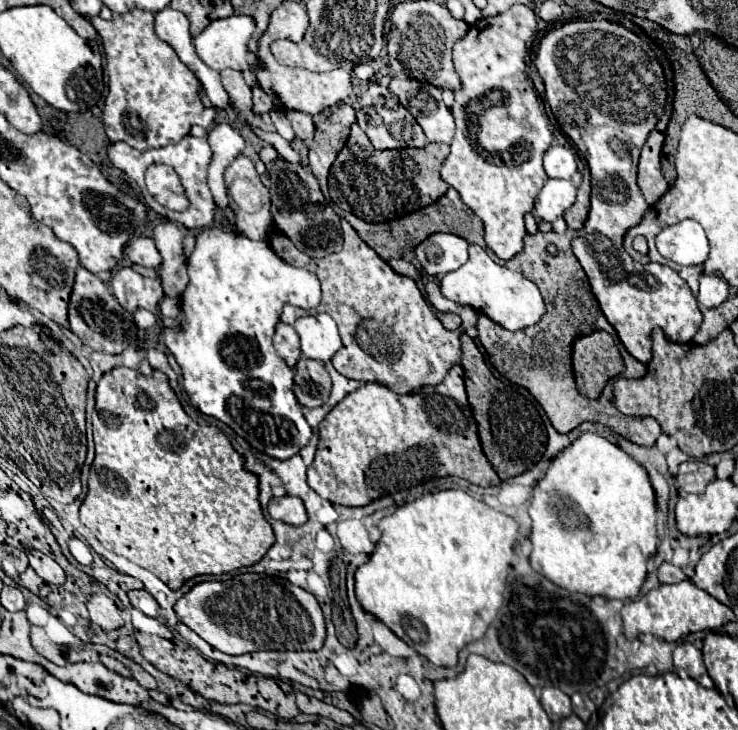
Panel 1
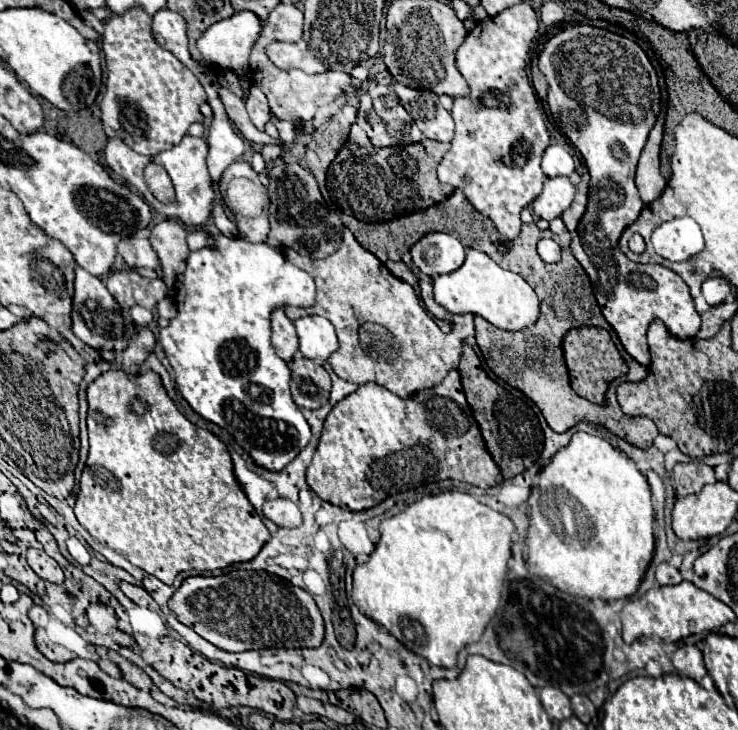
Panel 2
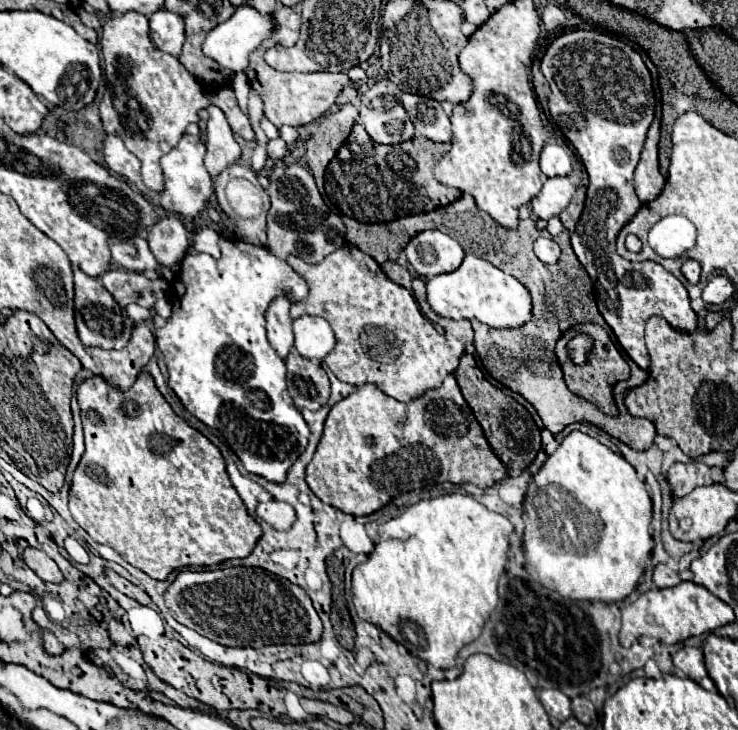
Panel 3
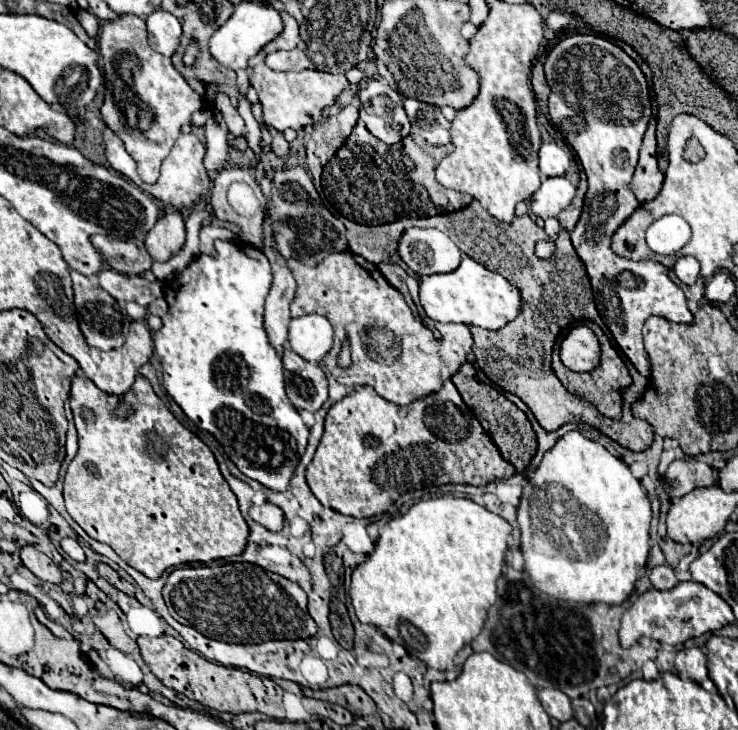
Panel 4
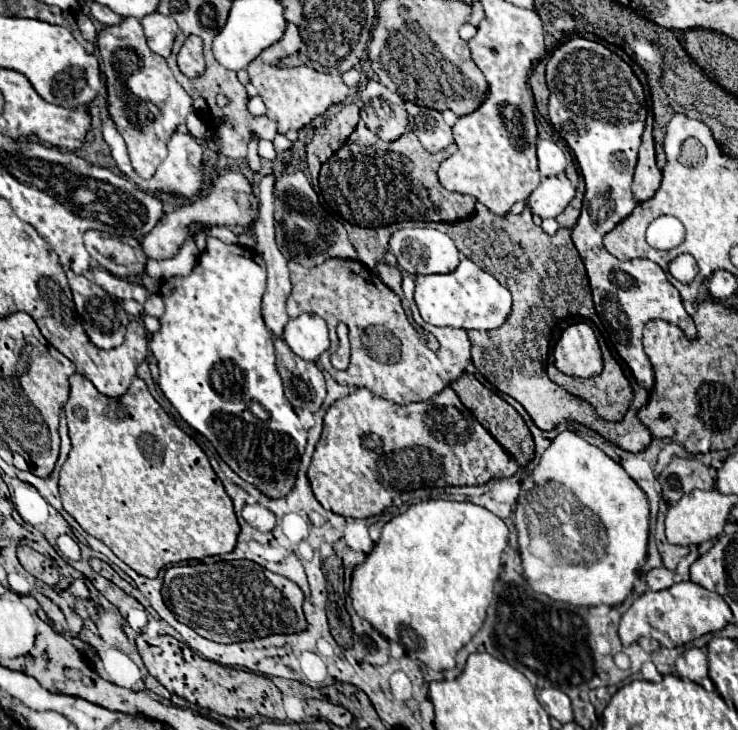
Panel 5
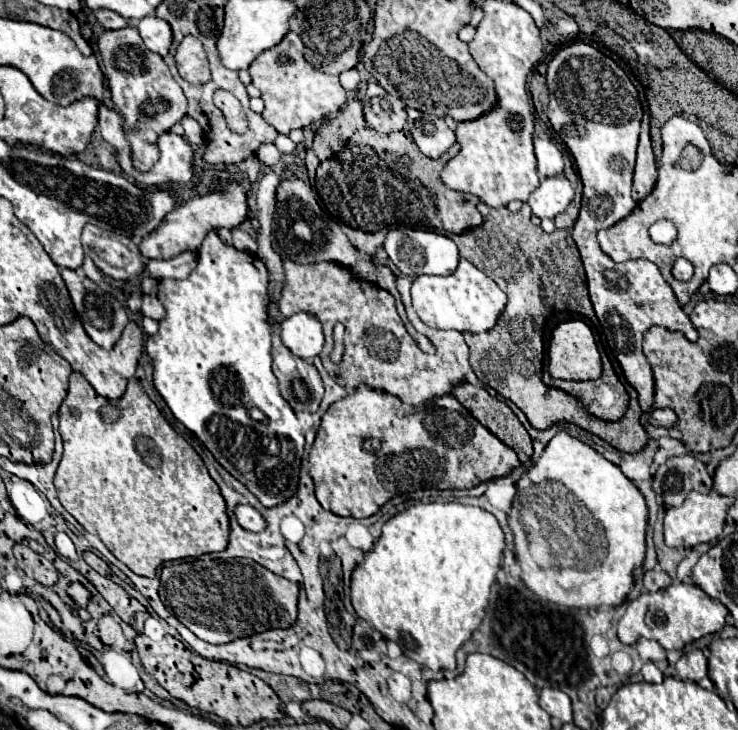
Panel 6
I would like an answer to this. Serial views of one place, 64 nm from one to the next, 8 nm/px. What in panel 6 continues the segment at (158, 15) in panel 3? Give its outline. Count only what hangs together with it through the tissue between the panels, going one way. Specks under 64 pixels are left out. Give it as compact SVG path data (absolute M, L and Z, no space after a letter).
M146 16L138 22L138 32L152 52L160 56L168 54L172 44L172 28L166 20L160 20L158 16Z

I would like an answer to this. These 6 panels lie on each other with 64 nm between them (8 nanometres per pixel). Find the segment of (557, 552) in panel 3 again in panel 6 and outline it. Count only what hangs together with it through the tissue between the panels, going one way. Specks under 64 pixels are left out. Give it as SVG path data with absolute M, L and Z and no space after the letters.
M558 432L550 440L542 458L528 472L528 478L532 486L516 494L508 520L514 532L516 560L522 568L524 584L536 596L568 608L620 606L632 590L634 568L642 566L646 552L648 506L642 492L616 464L568 432Z

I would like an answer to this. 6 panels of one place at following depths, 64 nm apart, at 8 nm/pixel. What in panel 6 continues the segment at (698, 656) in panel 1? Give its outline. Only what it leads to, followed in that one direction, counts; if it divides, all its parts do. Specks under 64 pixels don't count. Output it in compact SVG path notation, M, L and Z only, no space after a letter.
M690 650L686 652L678 664L676 664L676 670L678 670L678 676L682 680L692 680L692 682L700 682L706 674L708 674L708 662L706 662L706 656L702 654L702 650Z

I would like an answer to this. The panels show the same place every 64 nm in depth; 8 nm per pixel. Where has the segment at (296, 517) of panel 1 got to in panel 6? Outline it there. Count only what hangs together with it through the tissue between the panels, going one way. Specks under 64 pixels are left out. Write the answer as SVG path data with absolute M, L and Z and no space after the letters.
M240 504L234 510L234 514L236 514L236 520L240 522L240 526L250 530L250 532L262 532L268 526L264 516L254 506L250 506L250 504Z

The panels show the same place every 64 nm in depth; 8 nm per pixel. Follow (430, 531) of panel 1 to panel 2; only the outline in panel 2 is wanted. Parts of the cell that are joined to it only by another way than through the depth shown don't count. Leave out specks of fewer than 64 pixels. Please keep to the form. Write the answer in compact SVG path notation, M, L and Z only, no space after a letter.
M454 490L454 492L436 494L436 496L424 496L424 498L420 498L418 502L410 504L410 506L408 506L406 510L402 510L400 514L396 514L396 516L386 518L386 520L380 522L380 532L382 532L382 536L380 536L380 542L376 544L376 550L370 554L370 560L368 560L366 564L356 566L356 570L354 570L354 590L352 590L352 598L354 598L354 602L356 602L356 606L360 608L362 614L366 614L366 616L372 618L374 622L386 626L388 632L394 634L410 652L426 658L426 660L432 662L434 666L454 668L454 666L456 666L456 654L458 654L464 646L480 640L480 636L484 634L484 628L488 626L488 622L492 620L492 616L494 616L494 612L496 612L496 608L498 608L498 604L500 604L502 582L504 582L504 578L506 578L508 560L510 560L510 556L512 556L510 546L512 546L512 534L514 534L514 530L516 530L516 526L514 526L514 522L512 522L508 516L504 516L504 514L488 508L486 504L478 502L474 496L470 496L470 494L466 494L466 492Z

